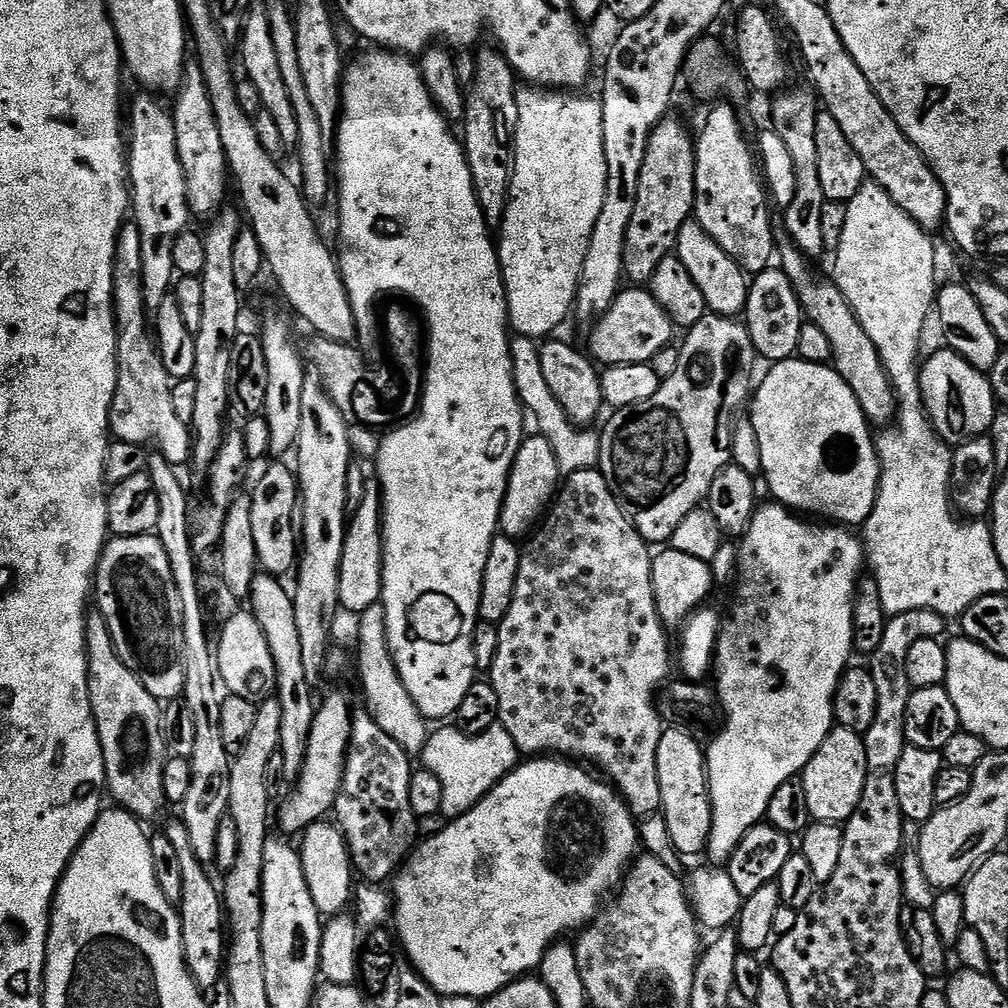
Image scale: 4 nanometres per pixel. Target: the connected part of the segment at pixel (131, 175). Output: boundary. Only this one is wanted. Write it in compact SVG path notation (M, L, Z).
M141 91L141 96L137 98L132 106L132 128L130 124L130 151L128 152L128 178L130 181L130 212L134 217L134 222L140 227L140 235L144 241L144 265L142 266L142 274L144 275L144 303L148 305L149 309L159 310L164 307L166 301L169 299L170 293L174 288L174 279L177 275L176 262L174 260L176 240L189 227L190 209L188 206L188 194L186 192L186 174L184 173L184 166L182 158L178 154L178 134L176 133L176 117L170 104L161 98L159 95L153 94L151 91Z

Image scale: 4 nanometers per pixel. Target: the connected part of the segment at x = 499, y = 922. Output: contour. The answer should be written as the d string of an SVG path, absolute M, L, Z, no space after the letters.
M545 754L539 758L528 758L517 763L516 767L507 776L504 776L469 812L455 817L448 823L446 830L442 830L442 834L427 837L396 873L394 877L396 923L398 922L402 940L408 950L408 952L406 951L407 957L412 960L423 979L436 992L440 993L441 997L487 998L500 992L507 984L513 984L514 981L535 973L549 948L563 937L560 935L563 932L572 932L575 928L587 929L600 915L602 911L600 903L616 887L619 889L625 883L642 848L642 837L637 818L633 815L627 801L607 779L601 778L599 775L591 776L587 770L589 771L587 767L581 766L571 759L557 758L552 754Z

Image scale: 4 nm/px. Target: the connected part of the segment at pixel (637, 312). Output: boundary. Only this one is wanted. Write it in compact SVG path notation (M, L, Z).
M640 286L629 289L629 292L628 289L621 291L611 310L595 323L597 326L592 332L591 355L601 365L646 364L651 362L660 350L673 343L674 320L669 312L655 300L651 291Z

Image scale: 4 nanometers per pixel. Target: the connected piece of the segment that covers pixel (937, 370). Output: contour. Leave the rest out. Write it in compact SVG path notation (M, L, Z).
M947 346L941 348L941 352L936 352L929 360L927 357L923 361L920 369L920 391L924 393L924 403L936 426L936 431L940 434L940 439L948 441L949 445L956 446L965 440L975 440L977 436L985 435L992 427L998 405L987 375L970 362L966 362L966 358L962 358L951 348Z

